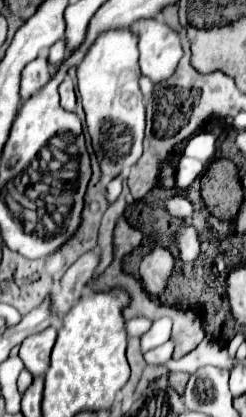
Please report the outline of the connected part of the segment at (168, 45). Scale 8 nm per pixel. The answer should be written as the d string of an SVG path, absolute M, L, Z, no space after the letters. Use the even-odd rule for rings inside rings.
M139 20L131 30L139 36L139 66L143 76L153 84L169 80L183 56L177 32L161 20Z

